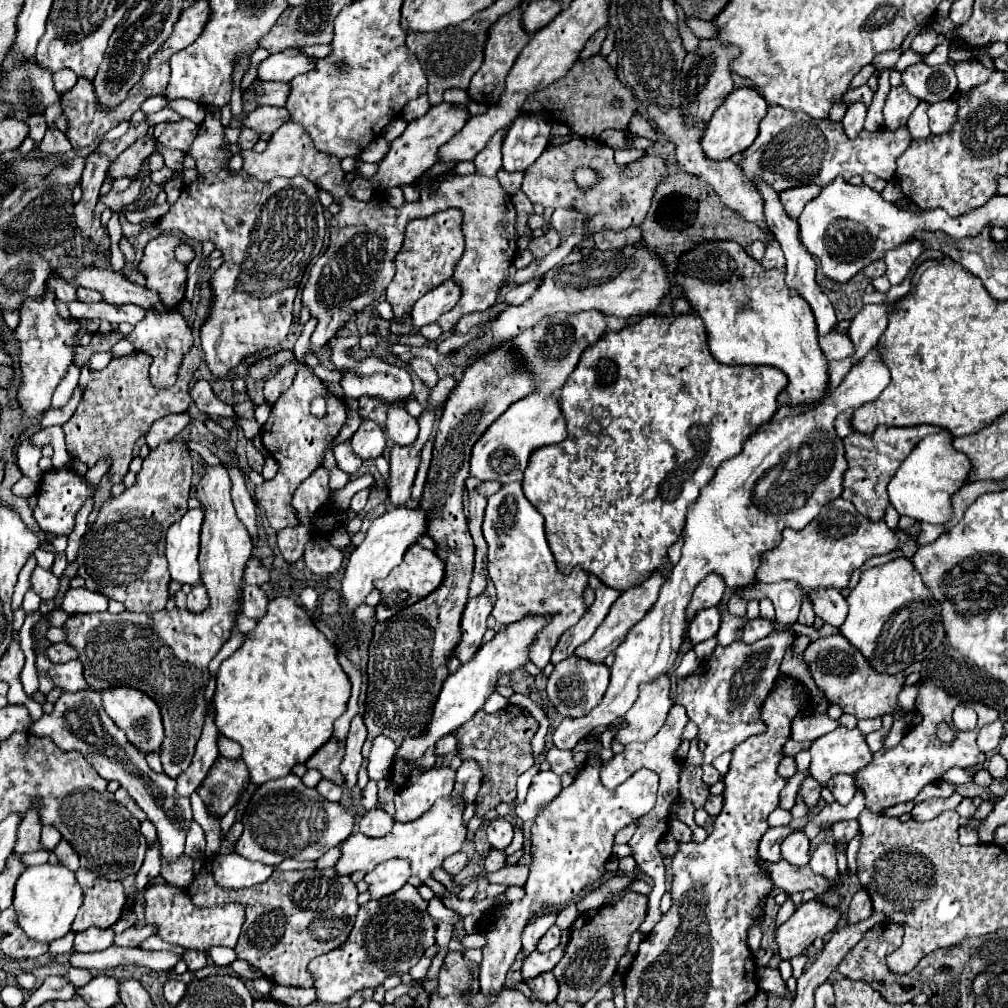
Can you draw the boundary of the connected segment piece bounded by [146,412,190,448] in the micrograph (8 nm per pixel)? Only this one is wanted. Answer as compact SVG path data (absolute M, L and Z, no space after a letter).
M180 412L180 414L170 414L160 420L156 420L146 434L146 442L150 448L156 448L160 442L174 440L190 422L190 412Z

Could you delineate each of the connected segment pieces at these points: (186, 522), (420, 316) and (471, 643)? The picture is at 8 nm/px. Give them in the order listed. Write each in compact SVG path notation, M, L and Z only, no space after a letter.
M204 508L188 510L182 520L172 524L166 534L166 558L170 564L172 580L180 584L198 584L198 550L200 550L200 528L204 522Z
M448 278L446 282L432 288L424 298L420 298L412 308L412 326L422 328L426 324L436 322L442 314L452 310L456 302L460 300L460 286L454 278Z
M486 594L470 598L462 614L462 644L456 648L456 658L470 662L472 656L482 646L486 632L486 620L492 612L492 600Z

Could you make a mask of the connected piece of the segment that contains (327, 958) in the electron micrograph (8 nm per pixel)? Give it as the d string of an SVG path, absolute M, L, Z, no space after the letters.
M404 884L400 890L380 900L362 904L348 940L336 950L314 958L308 966L314 976L318 1000L344 1002L364 988L380 986L386 976L406 974L424 956L426 948L436 944L434 934L436 922L428 914L428 902L412 884Z

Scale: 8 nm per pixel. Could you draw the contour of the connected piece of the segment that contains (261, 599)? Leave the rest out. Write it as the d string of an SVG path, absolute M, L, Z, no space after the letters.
M246 584L242 588L242 606L244 606L244 616L260 620L266 614L268 606L268 596L260 590L260 586L250 586Z

